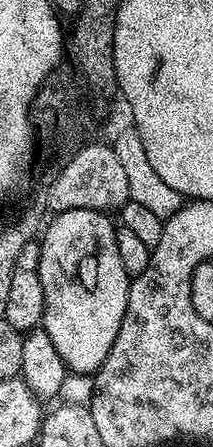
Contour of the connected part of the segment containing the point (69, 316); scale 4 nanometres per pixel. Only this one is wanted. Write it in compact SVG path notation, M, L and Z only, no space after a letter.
M67 209L52 218L39 239L39 281L43 281L45 298L43 328L70 372L92 376L107 361L107 353L119 337L131 277L119 261L114 232L93 228L94 211Z

